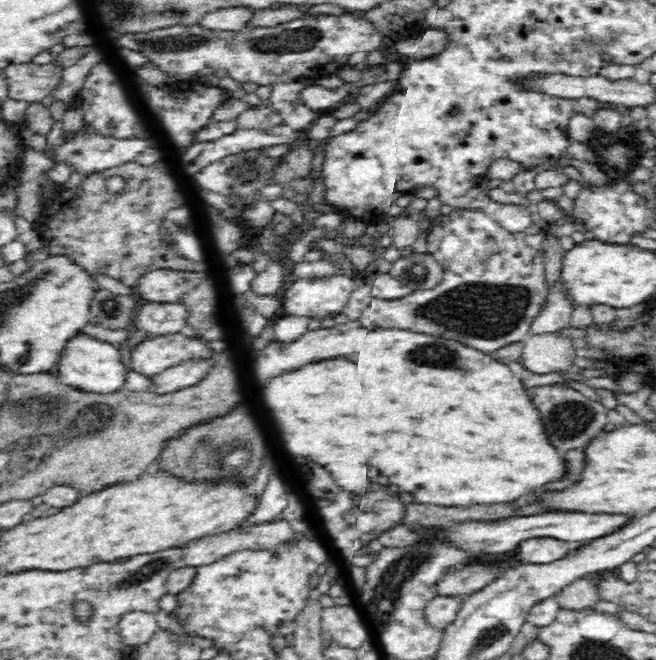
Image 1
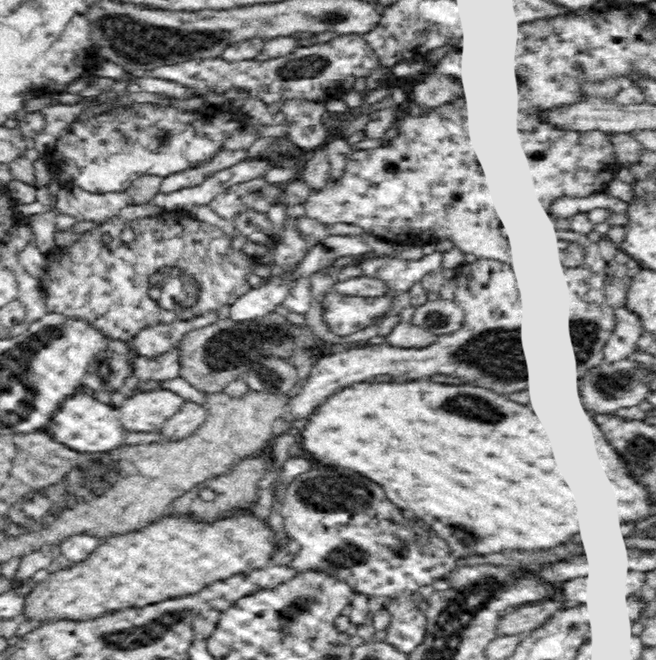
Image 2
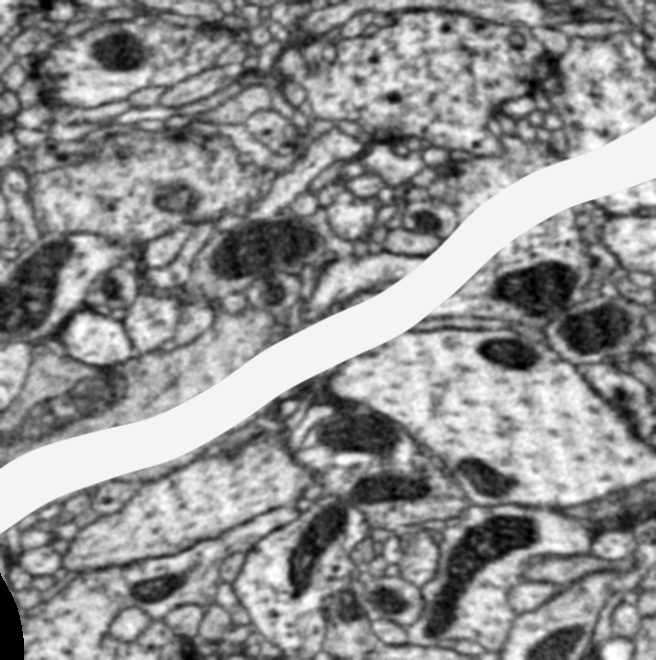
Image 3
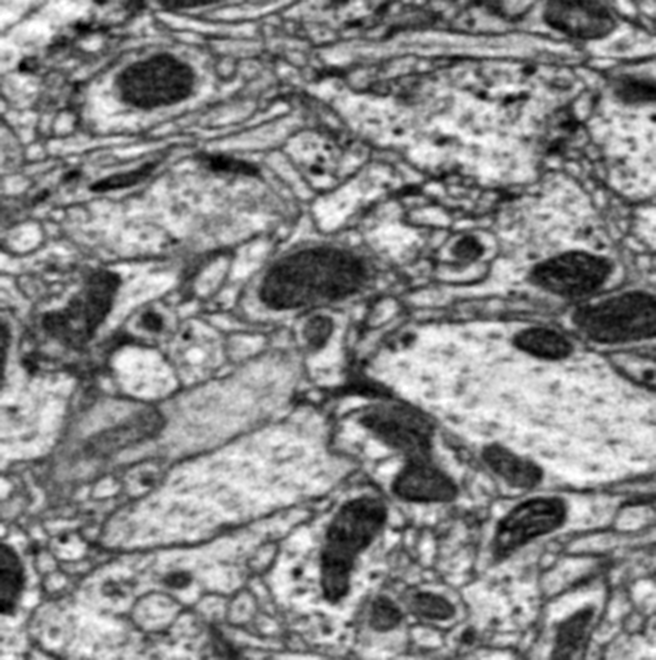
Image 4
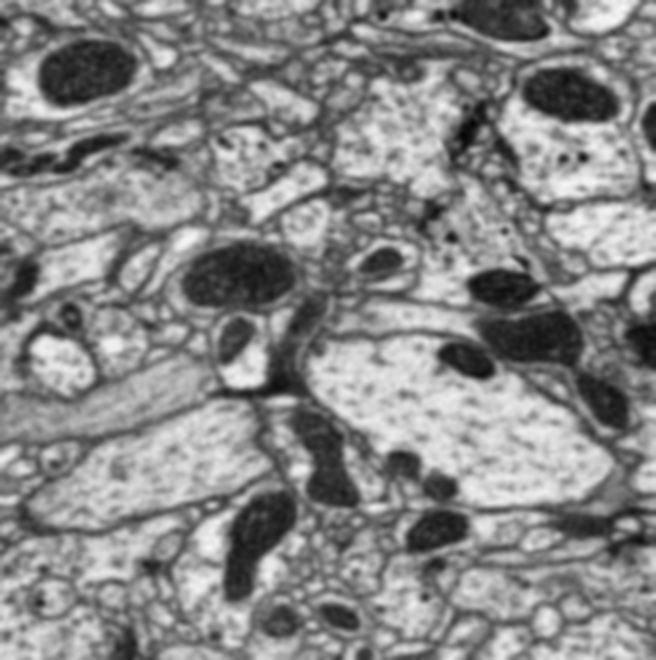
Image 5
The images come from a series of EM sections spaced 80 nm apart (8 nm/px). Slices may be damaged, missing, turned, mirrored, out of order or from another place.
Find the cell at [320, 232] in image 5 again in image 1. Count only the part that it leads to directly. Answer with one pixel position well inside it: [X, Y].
[319, 297]

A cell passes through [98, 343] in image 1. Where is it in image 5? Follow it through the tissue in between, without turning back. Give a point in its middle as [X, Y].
[64, 368]

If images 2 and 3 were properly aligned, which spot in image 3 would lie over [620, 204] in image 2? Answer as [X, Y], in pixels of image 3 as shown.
[561, 106]

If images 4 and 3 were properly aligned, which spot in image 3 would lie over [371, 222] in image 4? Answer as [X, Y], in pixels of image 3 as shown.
[327, 189]

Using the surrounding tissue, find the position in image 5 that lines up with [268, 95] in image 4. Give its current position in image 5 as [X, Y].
[200, 90]

